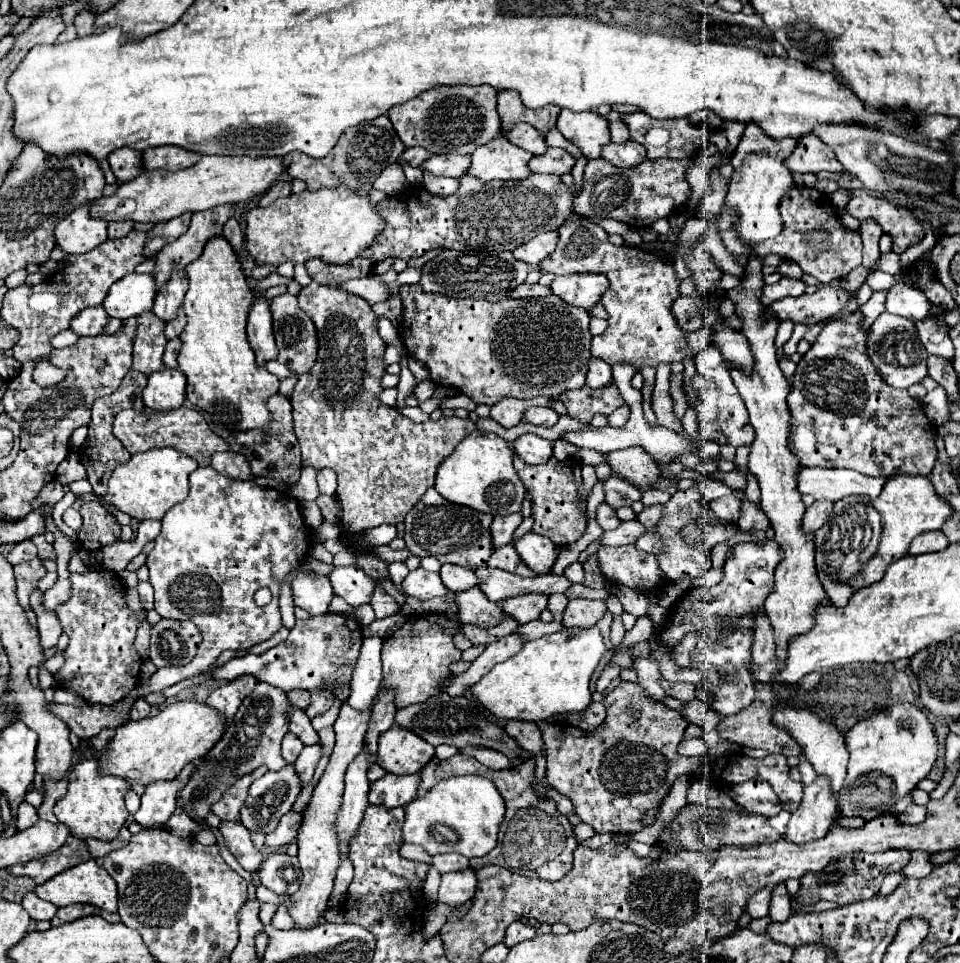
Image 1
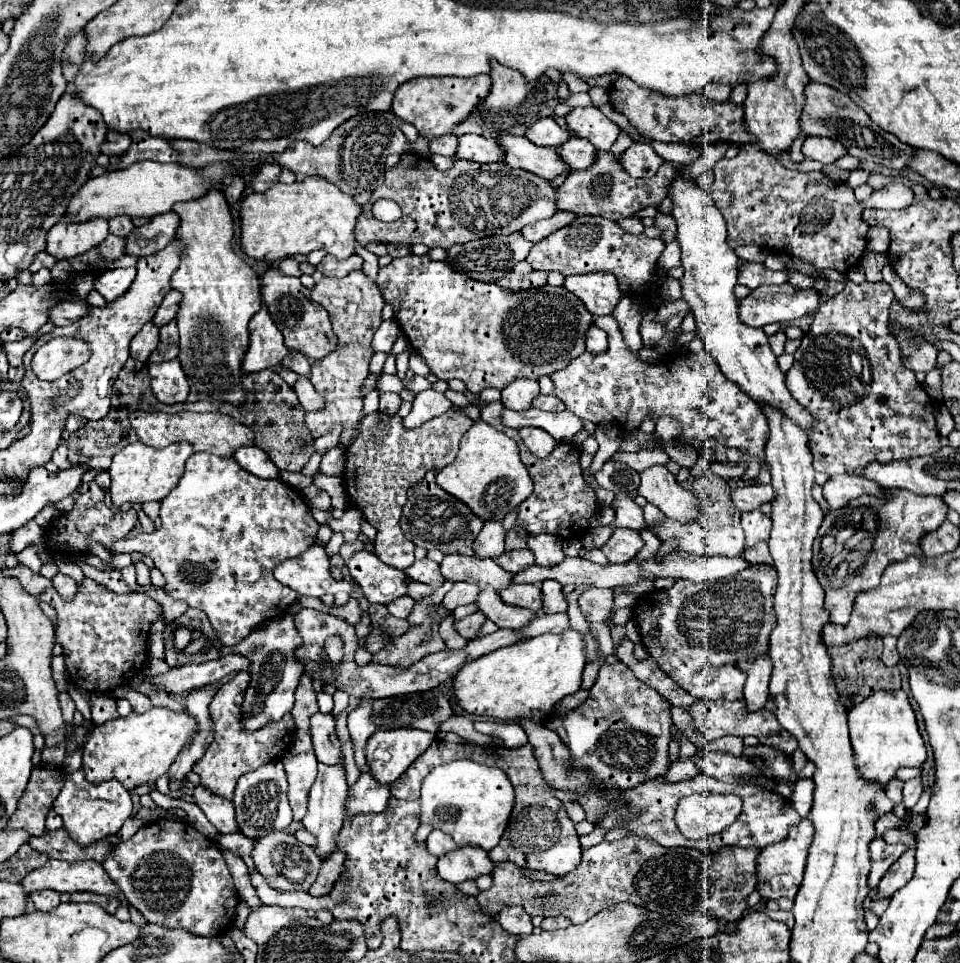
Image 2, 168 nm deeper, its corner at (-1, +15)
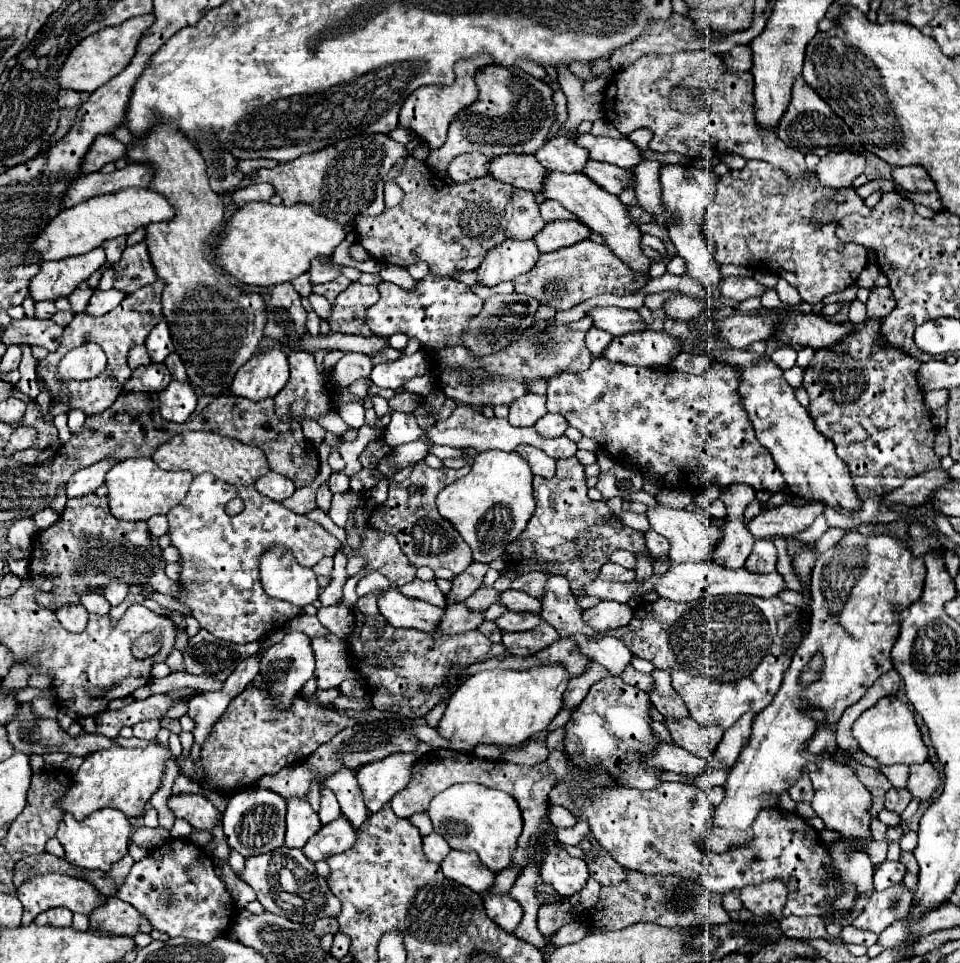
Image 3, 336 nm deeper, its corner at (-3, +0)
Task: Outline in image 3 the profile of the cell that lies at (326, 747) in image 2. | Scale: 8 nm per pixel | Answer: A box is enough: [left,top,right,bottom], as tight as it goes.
[323,766,367,828]

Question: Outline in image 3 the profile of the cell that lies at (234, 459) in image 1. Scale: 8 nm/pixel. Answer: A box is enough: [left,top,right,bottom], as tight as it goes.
[255,470,295,500]

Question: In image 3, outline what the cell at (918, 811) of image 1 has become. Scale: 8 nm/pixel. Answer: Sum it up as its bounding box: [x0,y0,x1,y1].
[907,762,939,804]

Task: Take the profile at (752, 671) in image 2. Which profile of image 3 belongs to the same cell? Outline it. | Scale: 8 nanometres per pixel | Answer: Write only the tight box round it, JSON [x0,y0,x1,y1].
[709,712,757,772]

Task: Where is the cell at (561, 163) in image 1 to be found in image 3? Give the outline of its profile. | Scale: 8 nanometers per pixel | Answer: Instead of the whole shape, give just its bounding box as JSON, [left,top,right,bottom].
[583,160,631,194]

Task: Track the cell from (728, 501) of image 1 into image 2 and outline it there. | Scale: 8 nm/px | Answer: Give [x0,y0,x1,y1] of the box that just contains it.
[731,485,775,513]

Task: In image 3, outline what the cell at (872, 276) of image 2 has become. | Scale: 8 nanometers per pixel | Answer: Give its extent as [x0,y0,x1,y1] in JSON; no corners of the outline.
[867,288,893,318]

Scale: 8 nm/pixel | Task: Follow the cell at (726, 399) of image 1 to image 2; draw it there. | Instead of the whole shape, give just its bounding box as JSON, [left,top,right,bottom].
[549,315,769,467]

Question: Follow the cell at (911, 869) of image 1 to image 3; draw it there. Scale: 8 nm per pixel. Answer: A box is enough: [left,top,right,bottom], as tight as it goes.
[853,882,911,934]

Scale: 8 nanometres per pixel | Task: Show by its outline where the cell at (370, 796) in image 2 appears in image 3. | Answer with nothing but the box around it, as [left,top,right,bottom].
[303,816,359,862]

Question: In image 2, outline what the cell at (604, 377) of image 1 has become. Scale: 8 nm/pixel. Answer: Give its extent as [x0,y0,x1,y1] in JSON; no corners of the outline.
[585,325,607,353]

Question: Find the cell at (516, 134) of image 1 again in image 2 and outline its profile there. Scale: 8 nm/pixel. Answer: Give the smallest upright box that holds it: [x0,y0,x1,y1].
[527,117,571,147]

